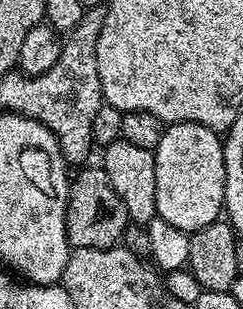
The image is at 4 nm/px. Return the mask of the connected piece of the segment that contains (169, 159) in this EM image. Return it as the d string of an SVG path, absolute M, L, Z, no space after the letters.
M175 122L165 127L155 156L157 217L192 232L218 221L225 209L225 148L220 133L203 124Z

